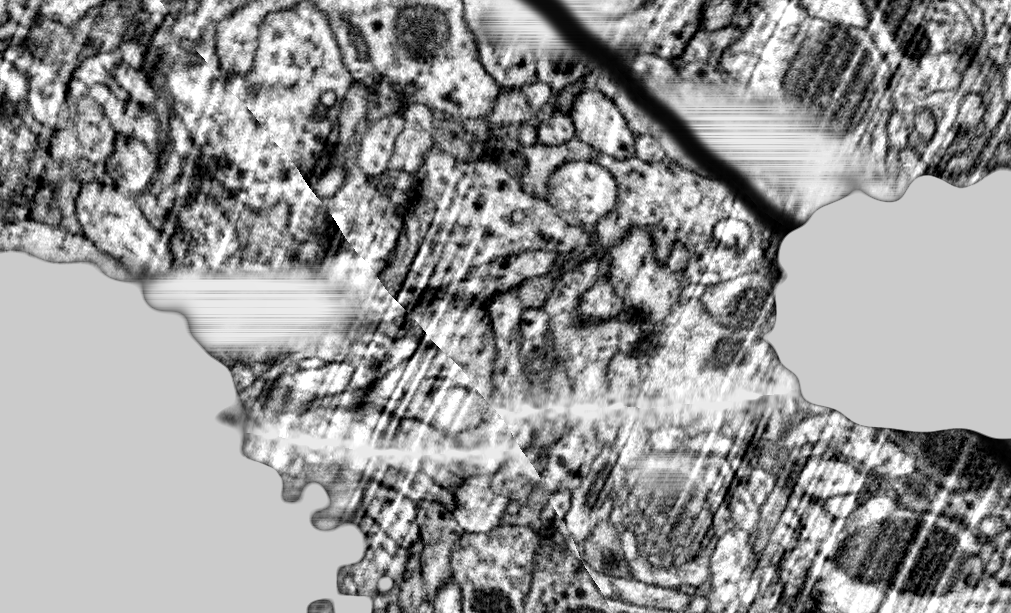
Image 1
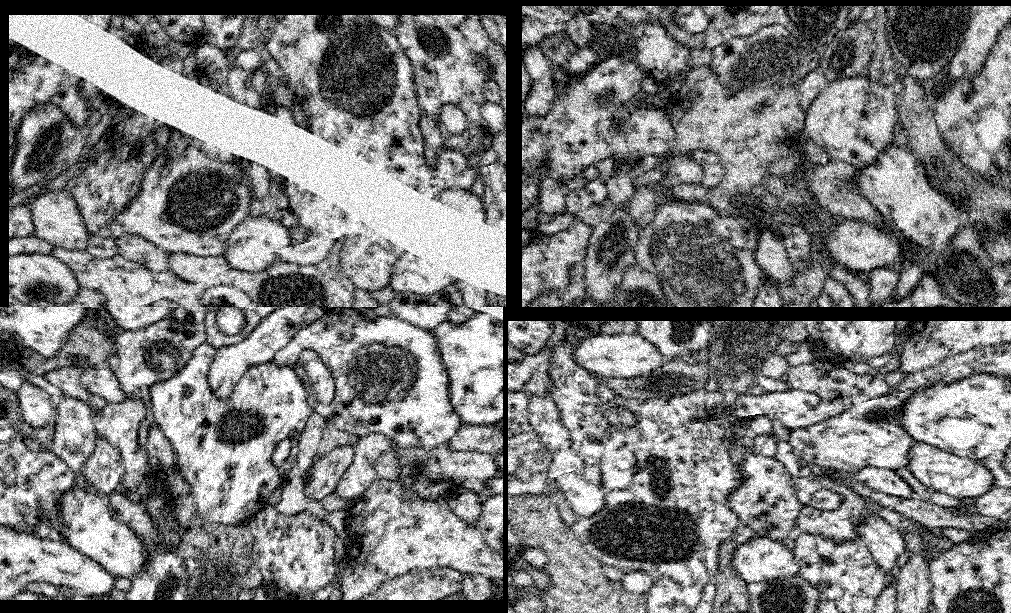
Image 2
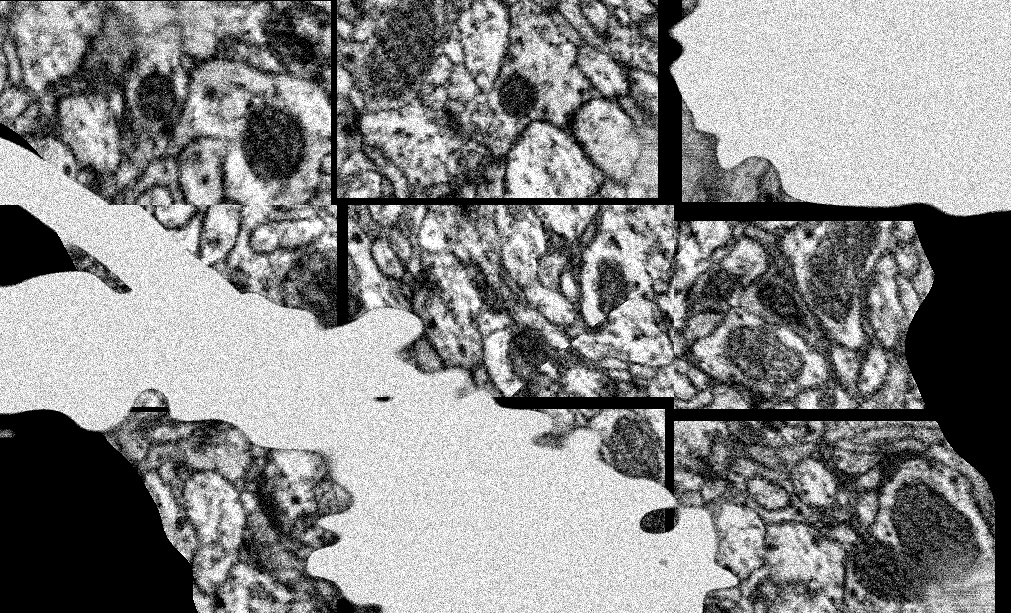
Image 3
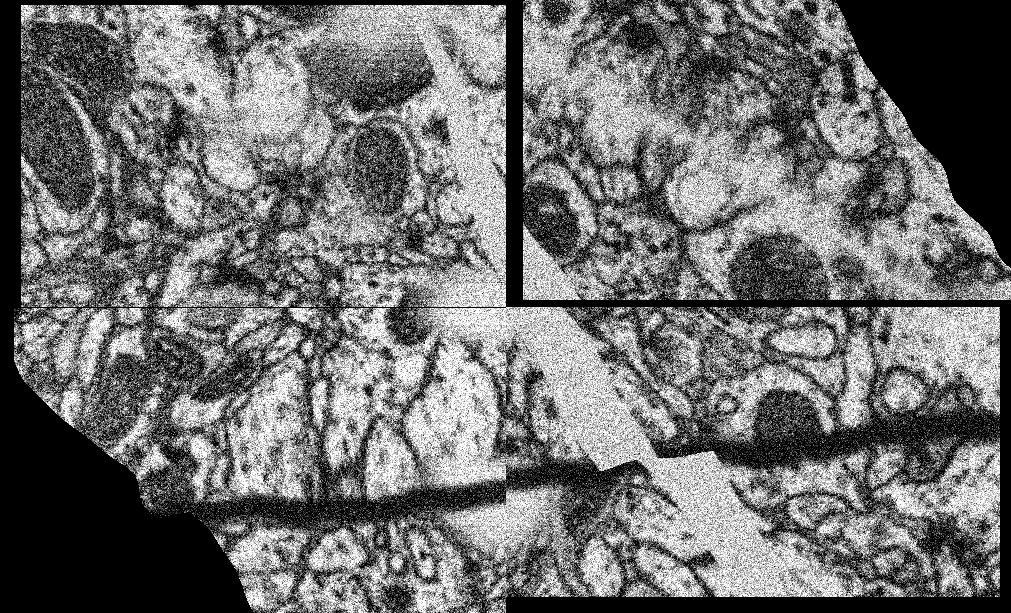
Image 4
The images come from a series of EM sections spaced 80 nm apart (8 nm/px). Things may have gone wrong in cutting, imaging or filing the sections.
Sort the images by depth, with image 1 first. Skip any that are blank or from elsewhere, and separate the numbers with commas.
1, 2, 3, 4

